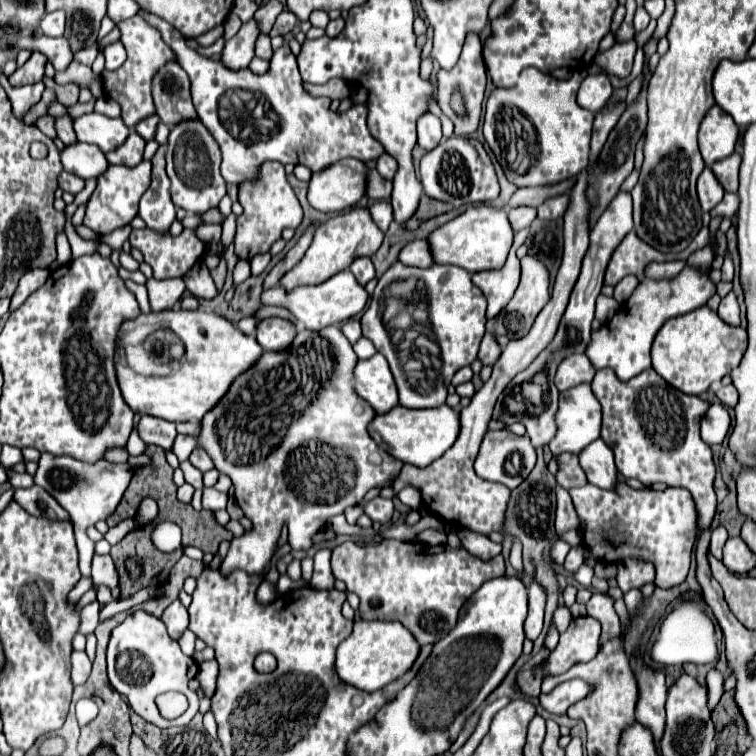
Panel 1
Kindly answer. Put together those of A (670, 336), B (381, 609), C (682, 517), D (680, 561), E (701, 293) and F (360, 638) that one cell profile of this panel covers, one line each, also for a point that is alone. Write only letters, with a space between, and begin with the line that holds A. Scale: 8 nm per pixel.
A
B
C D
E
F

